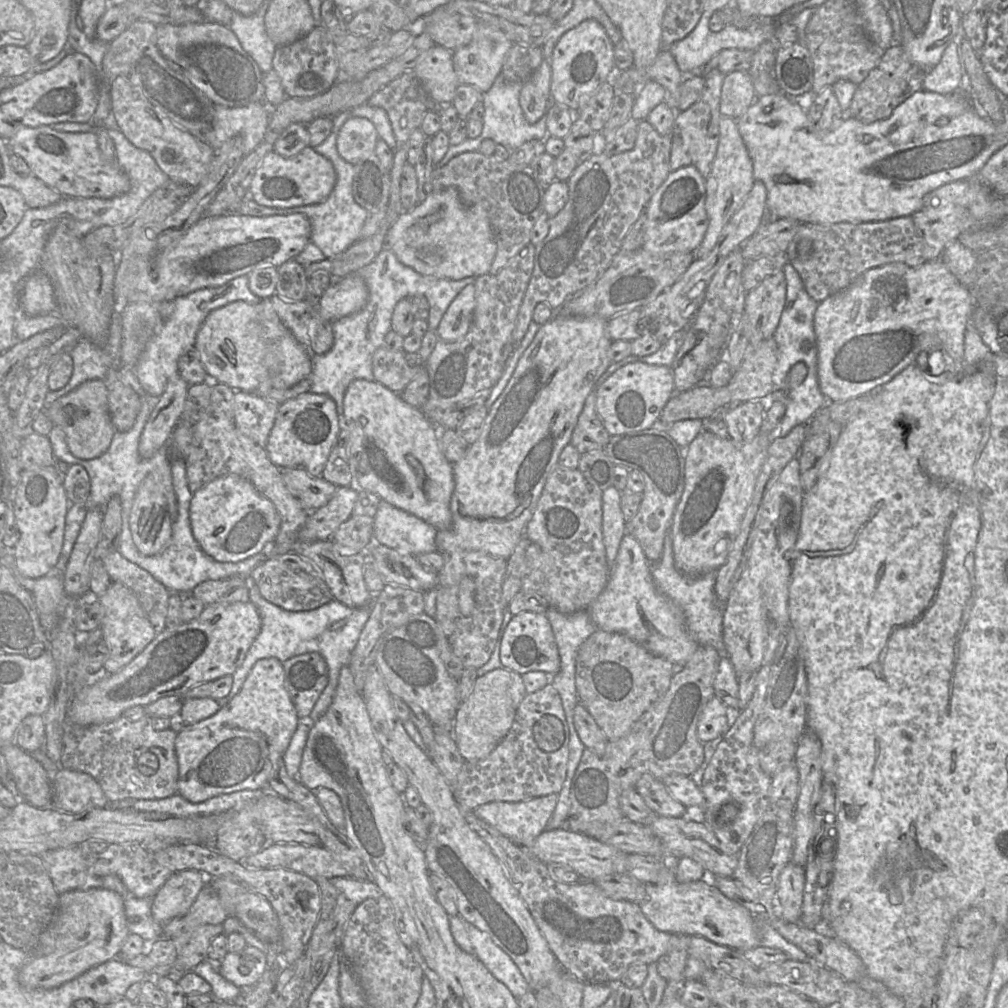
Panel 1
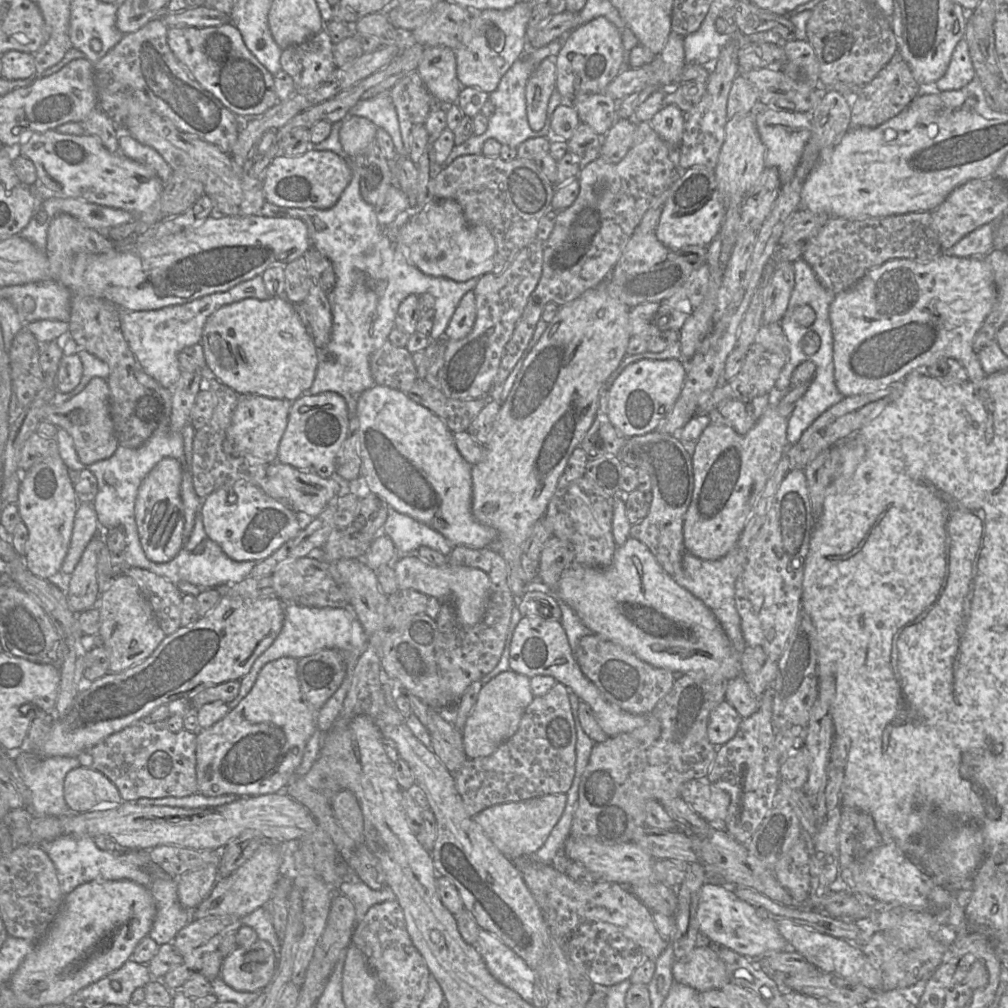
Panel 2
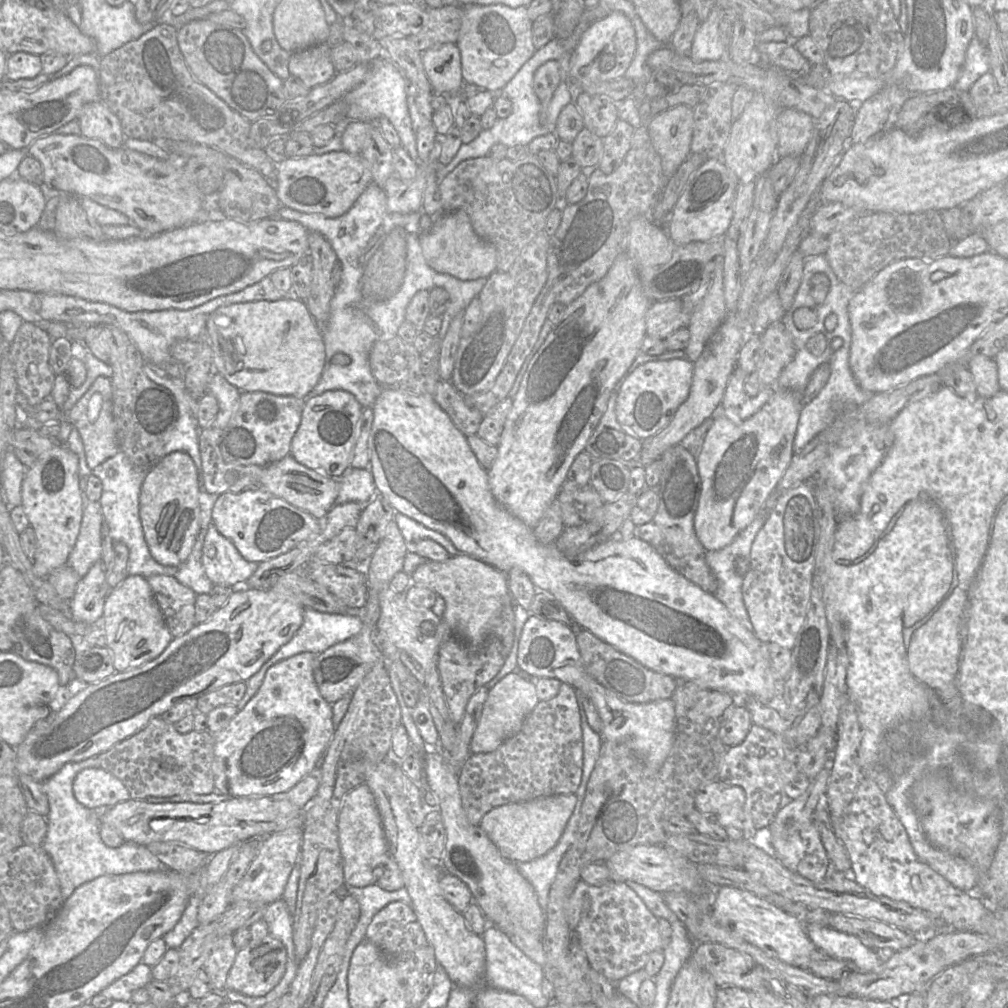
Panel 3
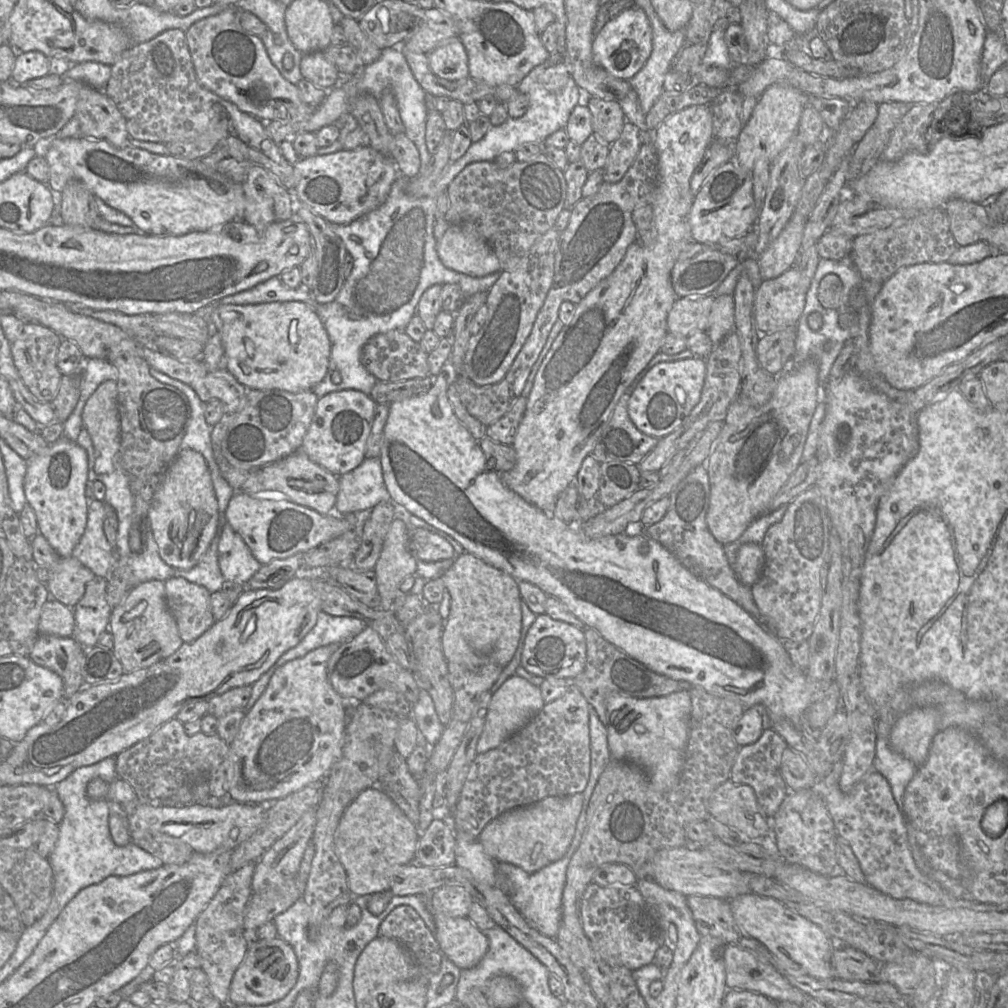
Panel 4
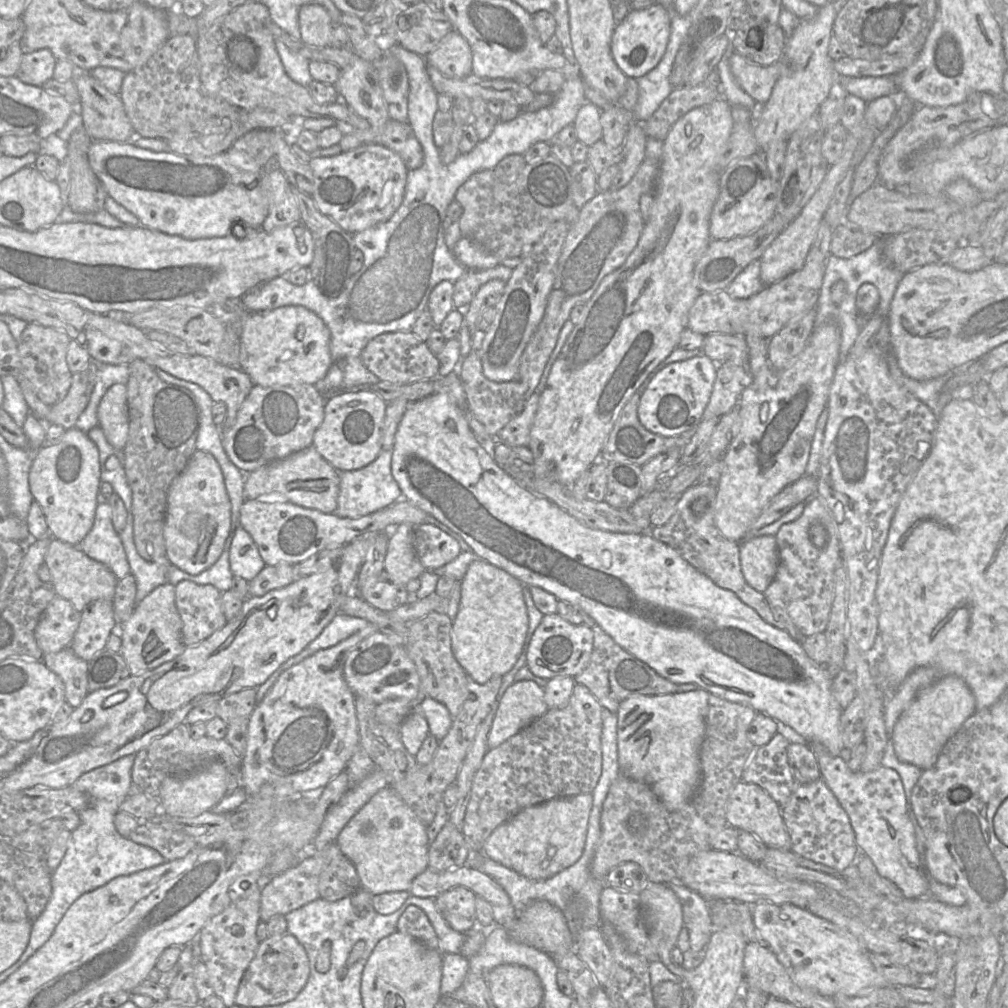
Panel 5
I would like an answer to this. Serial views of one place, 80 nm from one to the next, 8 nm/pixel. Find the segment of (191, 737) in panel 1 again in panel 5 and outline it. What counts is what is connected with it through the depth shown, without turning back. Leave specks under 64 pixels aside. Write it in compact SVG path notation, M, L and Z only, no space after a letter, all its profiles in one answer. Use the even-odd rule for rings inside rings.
M369 623L366 628L354 633L354 635L351 635L342 642L332 647L318 650L316 653L304 658L299 663L292 665L280 674L267 694L256 705L255 709L248 718L247 743L244 754L241 756L241 767L239 770L239 786L247 792L249 797L255 796L265 784L271 785L275 790L274 795L278 797L289 797L293 793L301 793L305 791L317 791L318 793L334 777L345 770L347 762L360 744L360 738L355 709L356 696L350 690L343 677L343 666L349 651L363 639L376 632L379 632L378 628Z

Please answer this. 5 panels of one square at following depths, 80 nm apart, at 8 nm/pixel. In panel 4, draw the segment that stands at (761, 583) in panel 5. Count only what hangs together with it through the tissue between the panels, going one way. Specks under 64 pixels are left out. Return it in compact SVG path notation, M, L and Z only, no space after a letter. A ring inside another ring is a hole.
M746 543L737 553L735 573L748 587L753 586L761 576L765 564L765 554L760 543Z

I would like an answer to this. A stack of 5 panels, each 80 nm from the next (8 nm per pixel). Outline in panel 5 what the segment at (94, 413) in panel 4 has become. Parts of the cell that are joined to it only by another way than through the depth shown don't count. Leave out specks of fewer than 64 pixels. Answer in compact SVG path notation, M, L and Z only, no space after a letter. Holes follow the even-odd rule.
M114 384L106 391L98 405L97 417L108 443L122 451L129 433L126 385Z

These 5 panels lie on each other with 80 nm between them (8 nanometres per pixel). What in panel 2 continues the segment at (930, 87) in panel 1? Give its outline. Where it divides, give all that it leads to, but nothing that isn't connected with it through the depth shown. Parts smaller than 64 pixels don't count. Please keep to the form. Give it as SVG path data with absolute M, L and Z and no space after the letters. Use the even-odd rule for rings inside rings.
M963 39L953 51L946 73L933 85L933 88L942 92L956 91L968 85L975 76L969 46Z

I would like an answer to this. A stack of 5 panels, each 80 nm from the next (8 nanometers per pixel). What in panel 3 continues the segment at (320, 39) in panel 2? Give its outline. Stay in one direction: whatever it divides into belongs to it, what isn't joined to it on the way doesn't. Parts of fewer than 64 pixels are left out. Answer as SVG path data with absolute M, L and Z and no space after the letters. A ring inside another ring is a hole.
M324 42L292 53L288 62L290 75L299 78L309 88L330 81L337 73L330 49Z

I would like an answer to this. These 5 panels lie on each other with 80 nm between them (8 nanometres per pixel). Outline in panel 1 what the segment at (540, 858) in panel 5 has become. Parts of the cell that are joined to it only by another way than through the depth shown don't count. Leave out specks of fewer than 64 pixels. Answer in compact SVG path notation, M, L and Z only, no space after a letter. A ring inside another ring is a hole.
M551 793L518 802L489 802L474 812L512 842L528 847L546 830L557 801L558 793Z

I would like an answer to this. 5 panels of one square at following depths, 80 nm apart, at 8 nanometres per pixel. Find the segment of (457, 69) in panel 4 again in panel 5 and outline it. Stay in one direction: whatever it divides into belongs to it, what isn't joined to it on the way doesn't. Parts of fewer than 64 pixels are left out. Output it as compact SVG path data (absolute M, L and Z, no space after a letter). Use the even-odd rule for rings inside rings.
M456 30L426 56L427 63L433 65L448 78L463 78L472 73L472 50L468 41Z

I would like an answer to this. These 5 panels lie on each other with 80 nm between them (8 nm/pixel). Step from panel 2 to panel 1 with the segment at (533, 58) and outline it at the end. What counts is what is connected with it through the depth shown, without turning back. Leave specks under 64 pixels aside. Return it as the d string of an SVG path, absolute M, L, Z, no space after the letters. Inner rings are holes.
M499 74L491 88L483 93L484 115L482 117L483 129L481 134L476 138L466 138L460 146L451 146L451 150L448 150L445 155L447 157L442 163L438 164L437 167L444 166L454 156L463 152L478 151L481 142L487 138L494 140L496 143L505 146L509 150L513 150L529 140L544 140L549 135L546 126L547 113L550 108L556 104L555 100L549 97L544 115L537 122L529 123L524 117L519 103L519 94L522 85L523 83L519 82L508 82Z

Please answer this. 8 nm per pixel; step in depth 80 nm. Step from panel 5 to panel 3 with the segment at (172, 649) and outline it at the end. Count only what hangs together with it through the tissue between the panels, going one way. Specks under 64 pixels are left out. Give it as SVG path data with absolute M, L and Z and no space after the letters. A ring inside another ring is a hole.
M128 575L109 591L101 619L107 648L112 652L117 672L139 667L157 658L174 638L165 624L147 578L140 575Z

